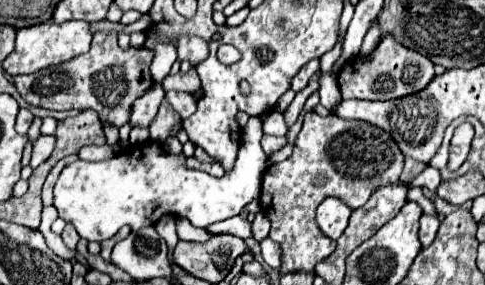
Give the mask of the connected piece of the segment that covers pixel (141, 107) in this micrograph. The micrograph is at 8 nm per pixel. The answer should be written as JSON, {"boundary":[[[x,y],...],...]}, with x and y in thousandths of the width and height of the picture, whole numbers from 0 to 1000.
{"boundary":[[[320,291],[311,305],[311,319],[303,319],[303,333],[295,333],[291,347],[278,354],[278,375],[270,396],[270,439],[274,446],[307,446],[307,432],[324,404],[324,382],[328,382],[336,340],[340,340],[336,305],[328,291]]]}

